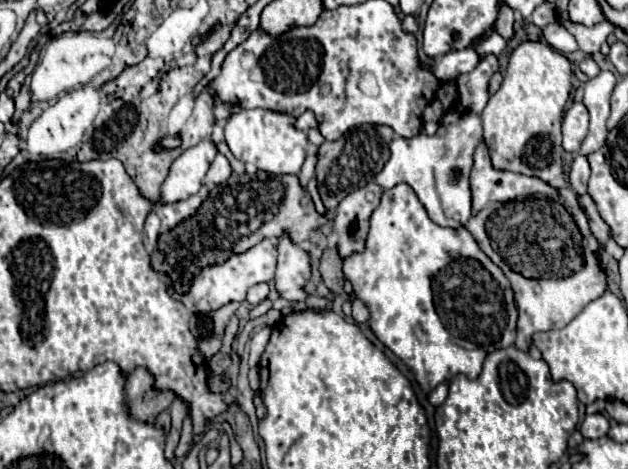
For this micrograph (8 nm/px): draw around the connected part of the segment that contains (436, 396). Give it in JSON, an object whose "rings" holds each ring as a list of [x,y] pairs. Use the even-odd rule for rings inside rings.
{"rings":[[[447,383],[439,385],[437,389],[433,389],[433,391],[429,393],[429,403],[431,403],[433,407],[439,407],[439,405],[445,401],[445,397],[447,397]]]}

